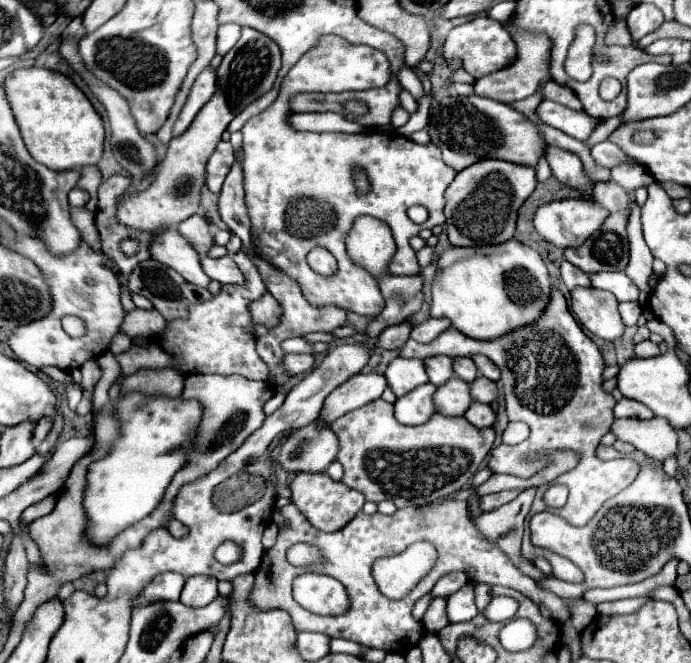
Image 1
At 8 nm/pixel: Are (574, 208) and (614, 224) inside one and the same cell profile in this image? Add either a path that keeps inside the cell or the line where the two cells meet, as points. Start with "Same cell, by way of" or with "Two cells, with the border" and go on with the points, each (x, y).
Two cells, with the border (564, 250), (579, 248), (595, 231), (598, 231), (603, 226), (605, 219), (610, 214)

